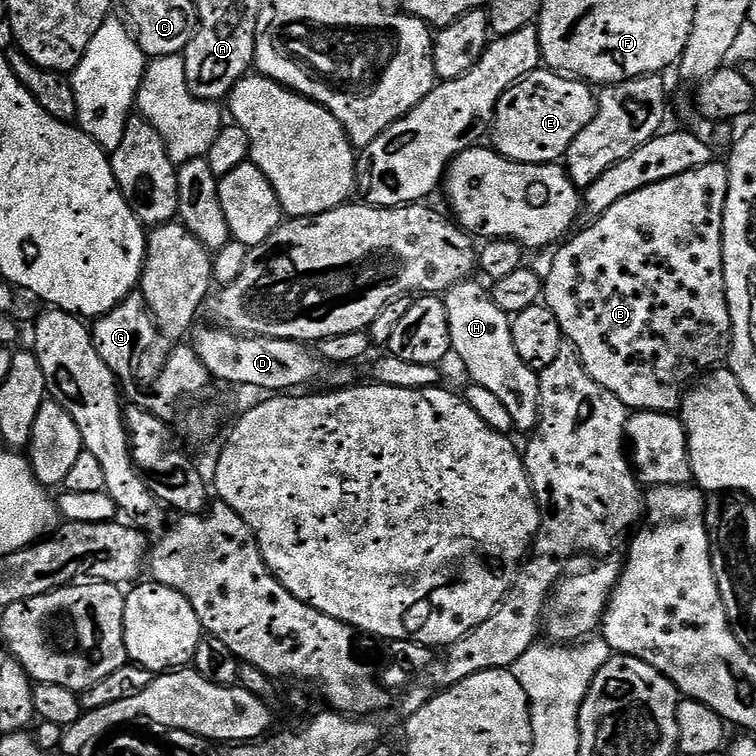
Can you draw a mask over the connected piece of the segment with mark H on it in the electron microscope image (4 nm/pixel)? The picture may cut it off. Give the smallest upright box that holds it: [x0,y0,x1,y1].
[442,278,540,433]

